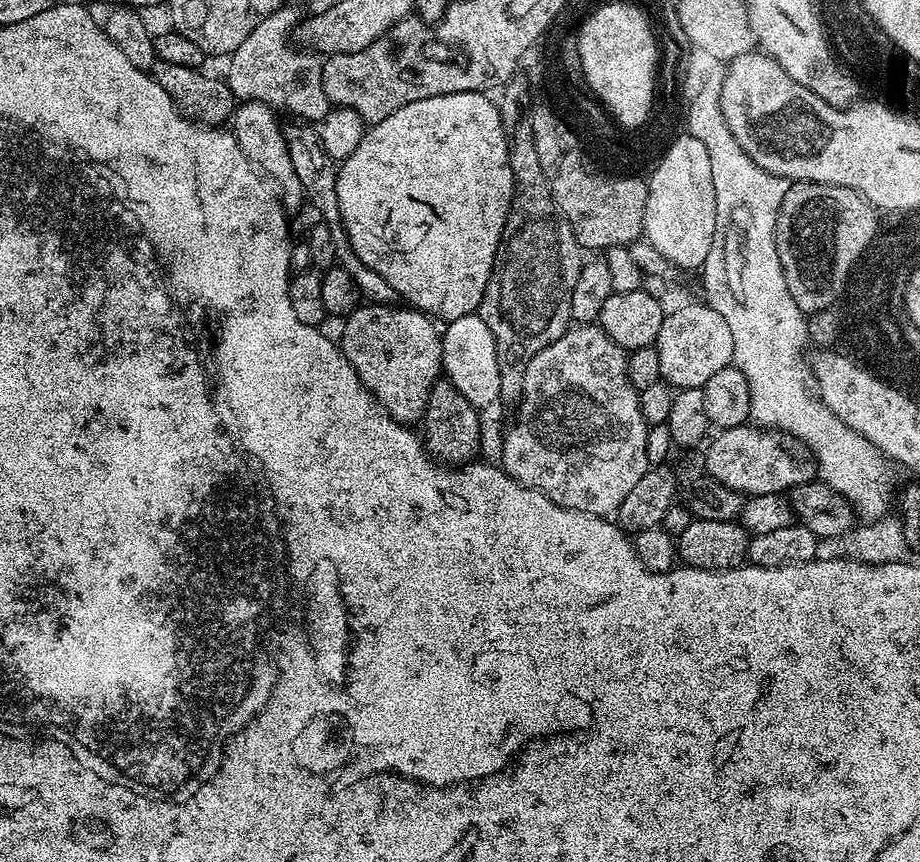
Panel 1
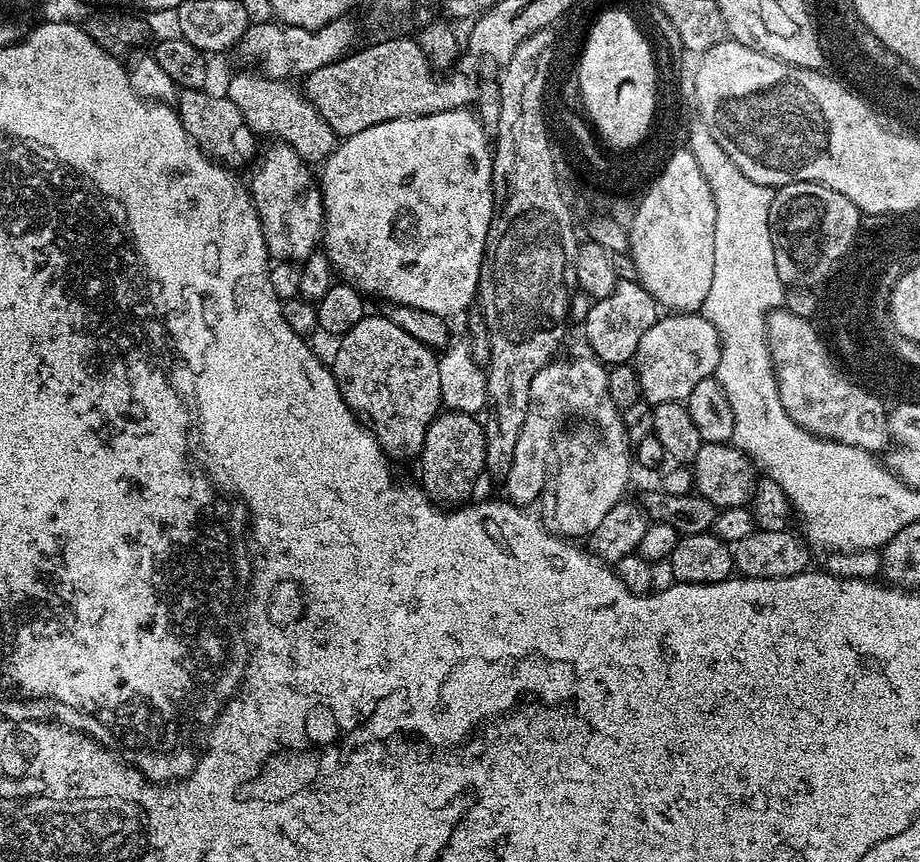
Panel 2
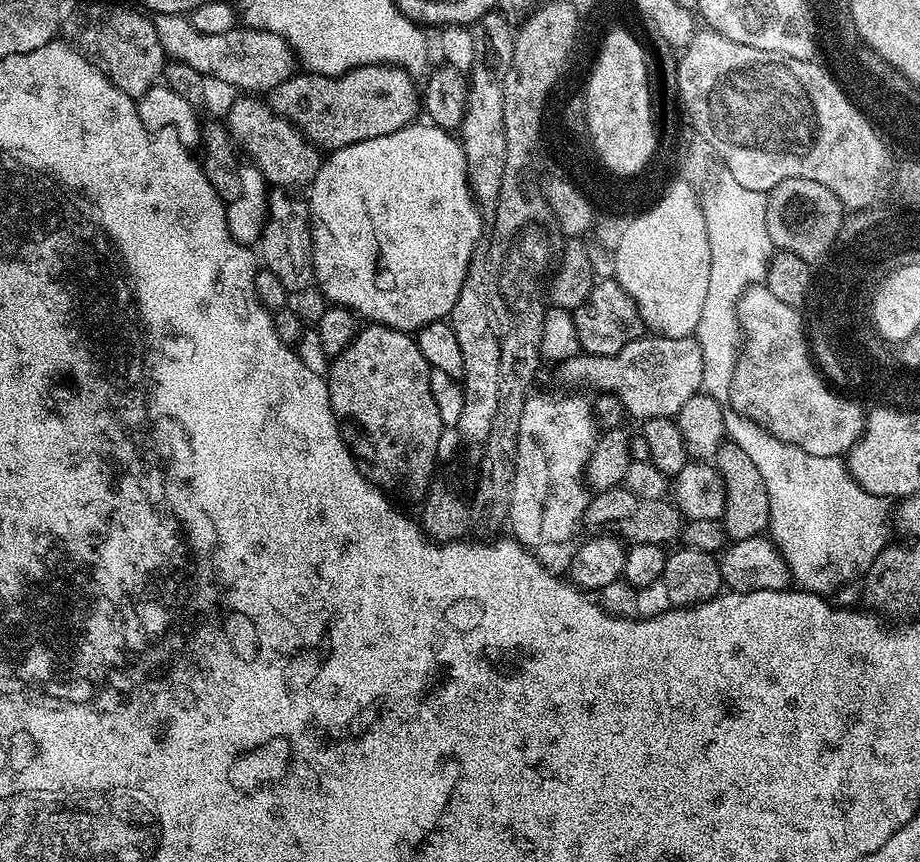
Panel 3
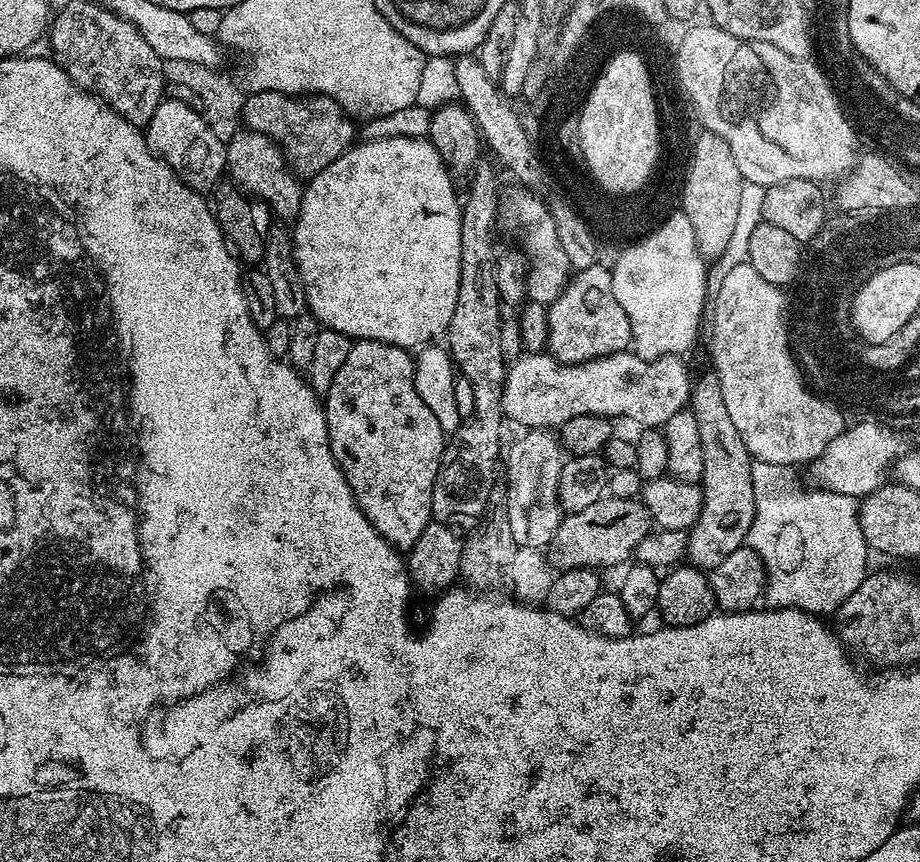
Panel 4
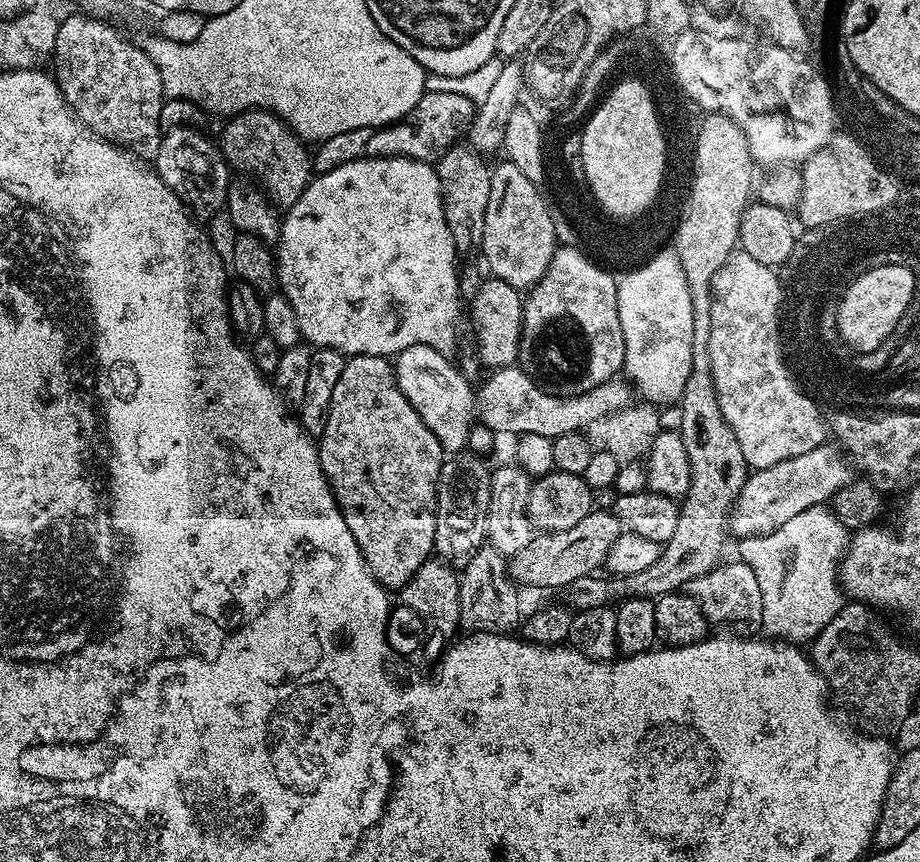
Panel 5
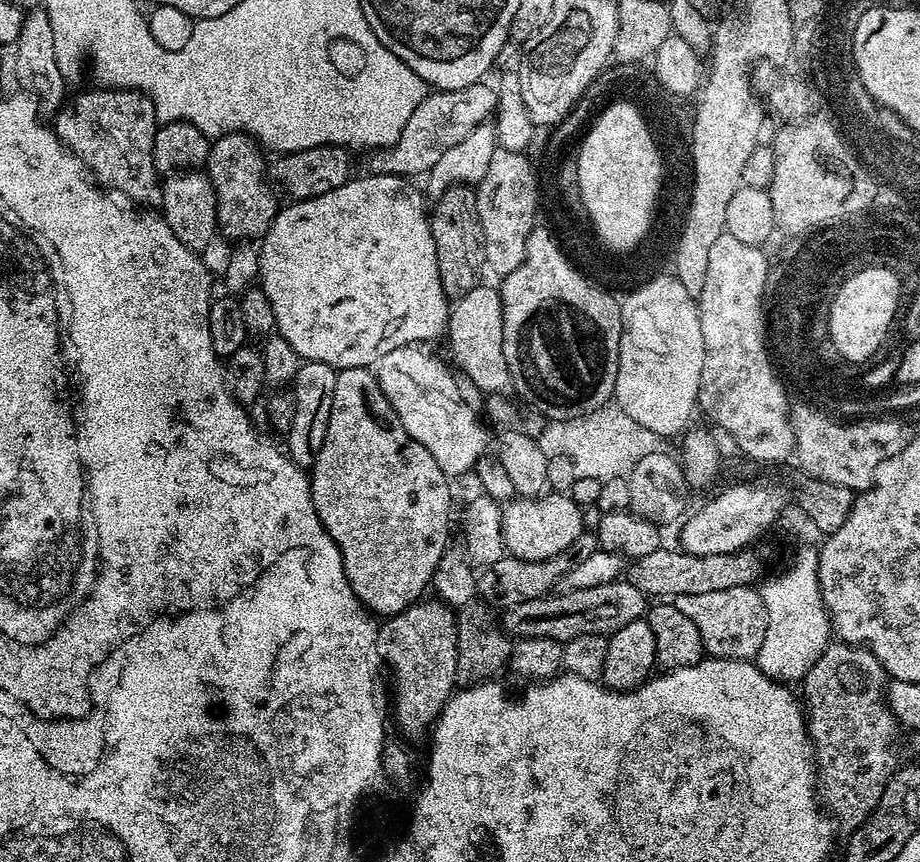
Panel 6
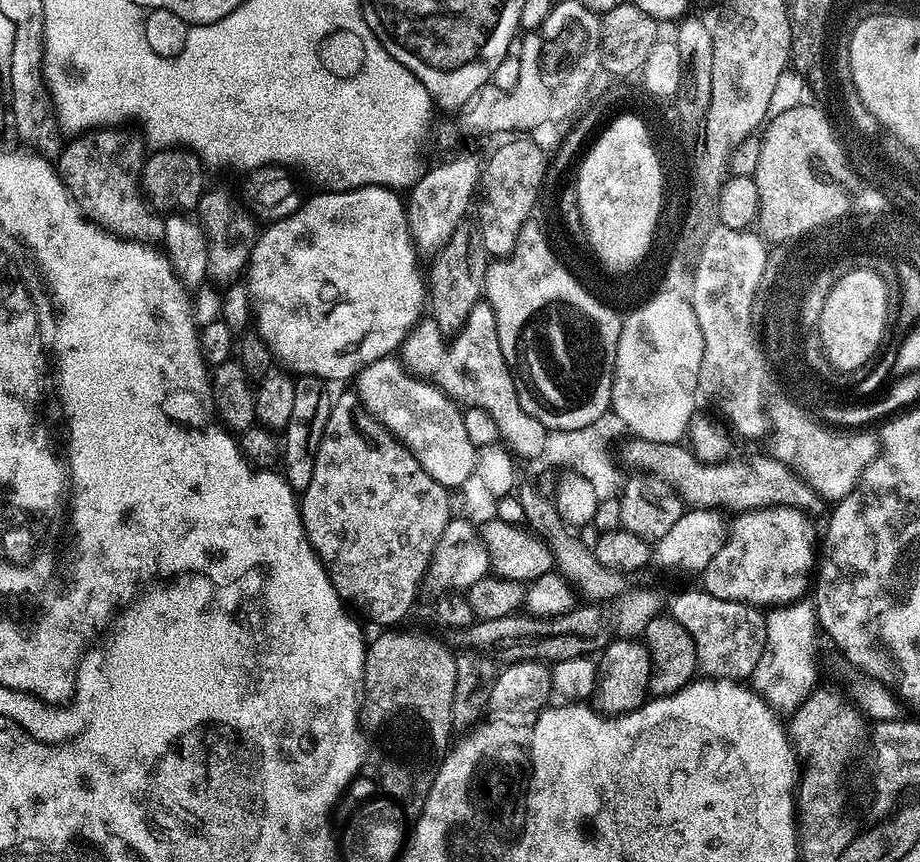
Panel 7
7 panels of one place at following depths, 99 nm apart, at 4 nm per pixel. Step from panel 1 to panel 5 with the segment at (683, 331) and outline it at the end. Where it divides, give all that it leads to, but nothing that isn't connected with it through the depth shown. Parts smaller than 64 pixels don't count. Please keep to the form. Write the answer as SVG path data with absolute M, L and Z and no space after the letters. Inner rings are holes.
M520 366L498 368L490 376L492 377L488 381L483 381L484 389L480 392L480 408L484 411L483 423L496 434L513 432L513 437L516 438L531 432L551 438L567 432L580 432L587 429L594 420L602 419L633 403L633 389L620 378L608 380L589 392L569 396L557 394L544 386L536 388L537 381Z

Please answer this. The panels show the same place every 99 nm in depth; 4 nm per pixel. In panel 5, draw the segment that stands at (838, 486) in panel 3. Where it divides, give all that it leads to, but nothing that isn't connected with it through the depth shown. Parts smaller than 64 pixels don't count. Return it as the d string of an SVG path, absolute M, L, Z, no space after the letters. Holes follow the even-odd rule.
M819 504L802 510L802 514L790 518L790 522L778 526L778 530L770 534L745 536L739 541L738 559L754 570L754 578L758 578L758 590L762 590L762 628L768 631L765 633L769 637L797 646L807 645L816 639L826 622L830 622L830 618L834 618L834 614L844 607L846 597L838 573L849 539L849 528L832 513L831 507Z

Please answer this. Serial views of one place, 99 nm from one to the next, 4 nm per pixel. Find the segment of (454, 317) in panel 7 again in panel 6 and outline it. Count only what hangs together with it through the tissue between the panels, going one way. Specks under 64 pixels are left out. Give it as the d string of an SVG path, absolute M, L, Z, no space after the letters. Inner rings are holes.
M457 186L449 188L435 201L436 209L430 212L432 236L438 250L438 270L442 278L444 293L449 298L459 298L481 283L480 271L485 271L484 235L482 222L478 218L476 194L471 187Z

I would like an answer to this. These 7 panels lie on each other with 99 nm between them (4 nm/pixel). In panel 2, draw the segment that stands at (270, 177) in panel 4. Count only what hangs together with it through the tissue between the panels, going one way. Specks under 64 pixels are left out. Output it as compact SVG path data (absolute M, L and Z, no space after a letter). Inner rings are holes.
M260 70L254 72L237 71L230 78L228 99L242 112L242 118L249 130L257 137L272 136L273 141L290 146L297 154L309 162L323 162L336 149L336 131L328 125L326 118L314 110L303 91L294 86L291 79L276 79L266 76Z

